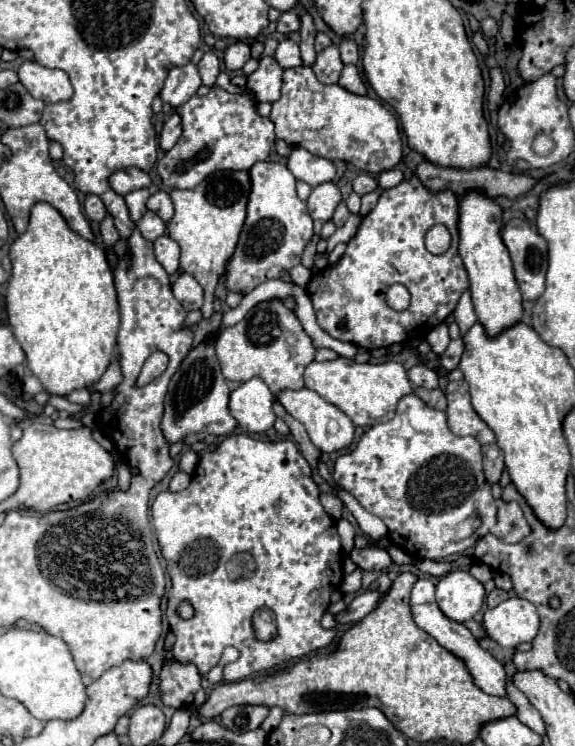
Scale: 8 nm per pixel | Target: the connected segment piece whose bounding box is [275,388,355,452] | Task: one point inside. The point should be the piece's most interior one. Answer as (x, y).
(330, 429)

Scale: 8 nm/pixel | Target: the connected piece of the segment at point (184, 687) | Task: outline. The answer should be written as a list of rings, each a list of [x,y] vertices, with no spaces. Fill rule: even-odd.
[[[169,658],[163,662],[163,668],[159,672],[159,694],[161,702],[171,708],[189,708],[193,704],[195,692],[201,688],[201,674],[195,668],[195,664],[179,664],[175,658]]]

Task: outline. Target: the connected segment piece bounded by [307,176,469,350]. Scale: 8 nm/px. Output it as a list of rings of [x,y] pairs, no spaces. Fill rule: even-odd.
[[[415,176],[411,180],[403,180],[395,188],[385,190],[381,194],[377,206],[361,220],[357,234],[347,242],[347,250],[339,258],[339,262],[329,266],[327,270],[321,270],[319,274],[315,274],[307,286],[319,326],[333,338],[353,342],[365,350],[389,348],[393,344],[401,344],[401,342],[409,342],[413,338],[427,336],[427,332],[431,328],[445,322],[445,318],[455,310],[459,296],[469,288],[467,272],[463,270],[463,260],[457,252],[457,248],[459,248],[457,220],[459,220],[459,202],[457,202],[455,194],[449,190],[431,194]],[[435,224],[447,226],[453,236],[449,252],[445,252],[441,256],[427,252],[425,242],[423,242],[427,230]],[[395,282],[403,284],[411,292],[411,304],[403,312],[391,310],[389,304],[385,302],[385,292]]]

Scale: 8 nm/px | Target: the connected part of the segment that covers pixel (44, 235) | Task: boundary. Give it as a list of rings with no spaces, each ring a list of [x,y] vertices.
[[[39,202],[31,208],[27,230],[13,240],[9,258],[13,270],[7,282],[8,322],[27,354],[29,370],[41,380],[51,396],[65,396],[71,390],[89,388],[111,364],[119,332],[117,290],[105,250],[71,230],[57,208]]]

